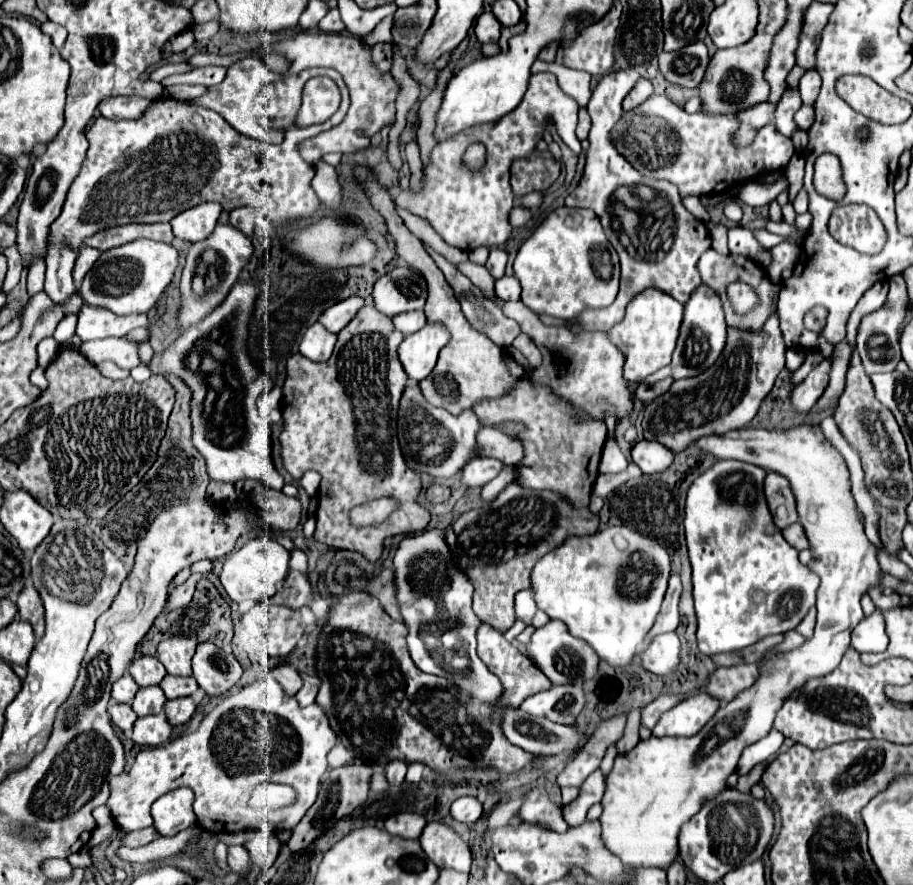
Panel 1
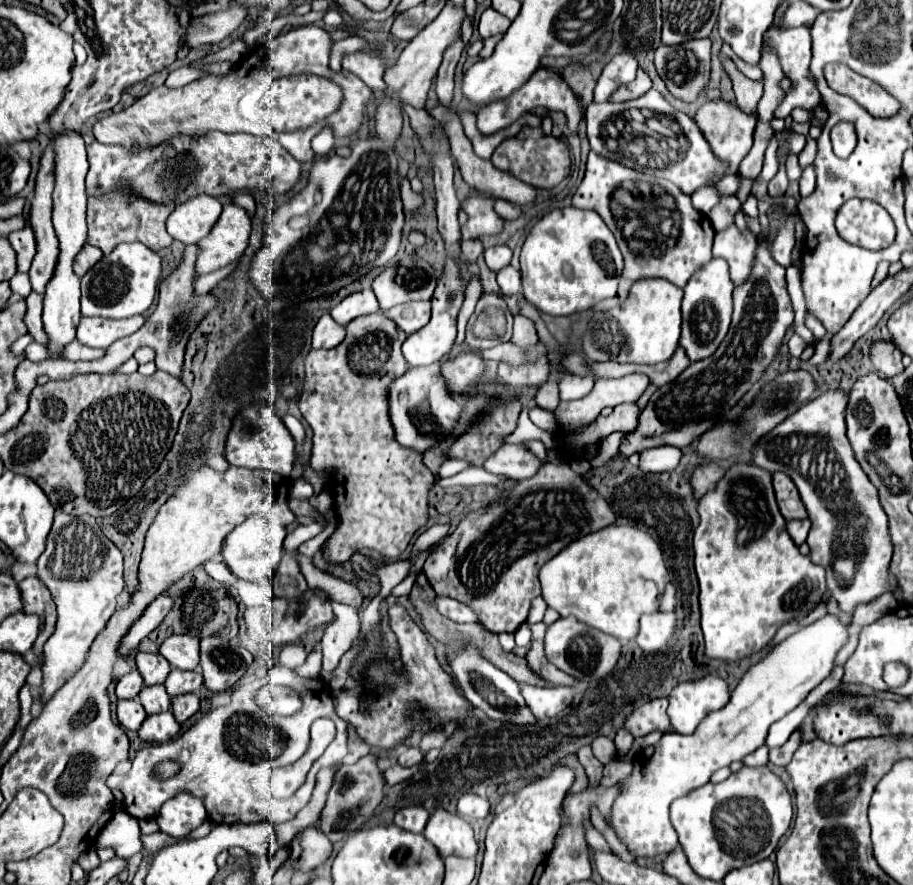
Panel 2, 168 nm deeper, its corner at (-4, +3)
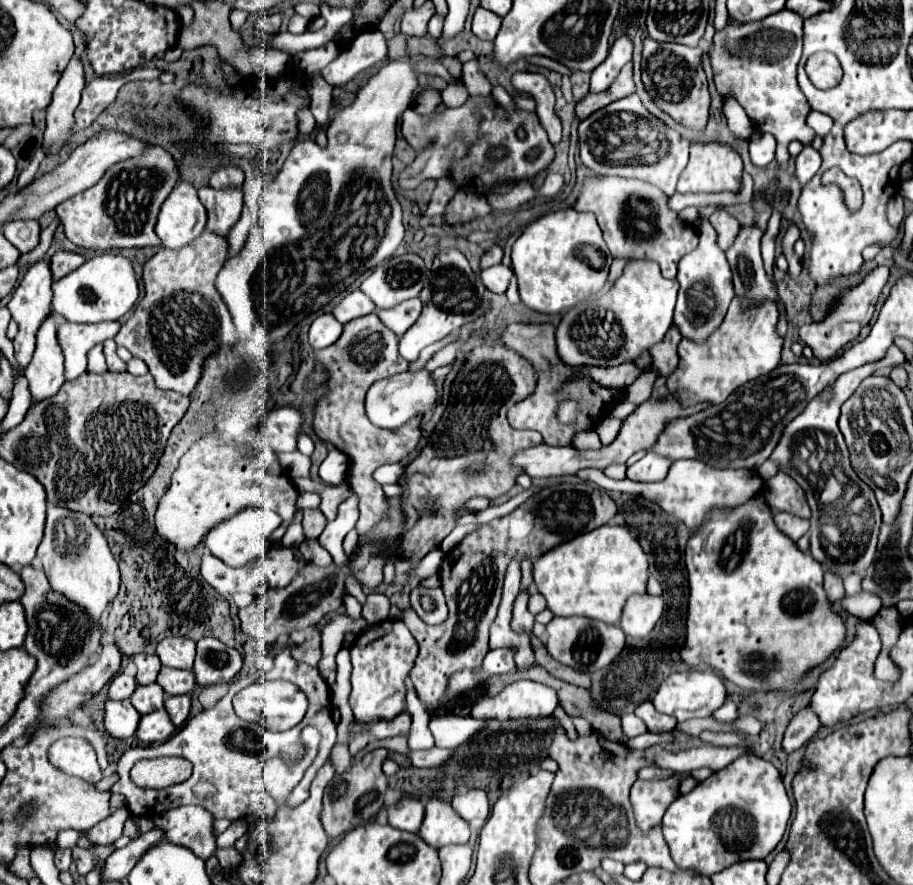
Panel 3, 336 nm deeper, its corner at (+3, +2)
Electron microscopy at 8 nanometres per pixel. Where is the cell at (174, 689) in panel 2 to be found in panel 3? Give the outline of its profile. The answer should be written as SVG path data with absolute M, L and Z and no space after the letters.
M163 667L157 683L163 687L165 697L173 697L173 695L183 695L183 693L191 693L195 687L195 675L193 671L183 671L183 669L171 669L171 667Z

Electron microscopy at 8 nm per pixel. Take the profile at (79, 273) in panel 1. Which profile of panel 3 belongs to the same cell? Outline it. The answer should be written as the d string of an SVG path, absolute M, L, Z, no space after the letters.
M57 251L51 257L51 271L53 271L53 279L59 281L63 279L67 273L75 271L79 265L83 265L87 261L87 257L79 255L79 253L71 253L71 251Z

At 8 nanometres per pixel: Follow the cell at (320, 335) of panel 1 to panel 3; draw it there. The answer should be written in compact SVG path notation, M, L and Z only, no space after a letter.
M331 313L319 315L309 329L309 345L313 349L329 347L341 337L341 331L343 331L343 325Z

